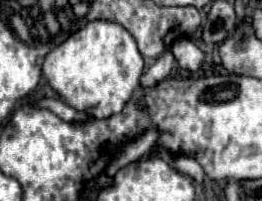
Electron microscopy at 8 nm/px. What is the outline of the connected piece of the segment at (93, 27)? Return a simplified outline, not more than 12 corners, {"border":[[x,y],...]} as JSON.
{"border":[[91,21],[43,75],[95,119],[121,113],[143,75],[127,29]]}

